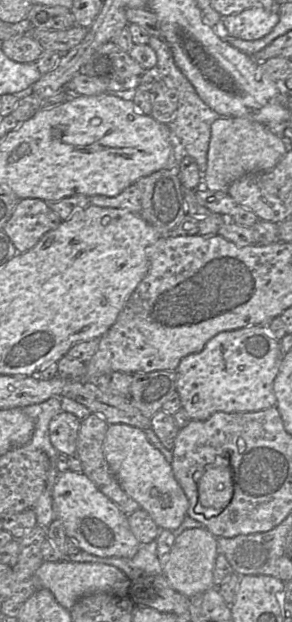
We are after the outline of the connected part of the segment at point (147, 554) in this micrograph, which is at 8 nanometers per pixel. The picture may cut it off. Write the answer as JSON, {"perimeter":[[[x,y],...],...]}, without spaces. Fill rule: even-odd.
{"perimeter":[[[156,539],[150,543],[141,544],[132,558],[100,557],[80,551],[76,555],[68,555],[68,562],[94,562],[114,566],[121,570],[131,581],[141,576],[154,576],[162,574],[160,558],[157,556]]]}

